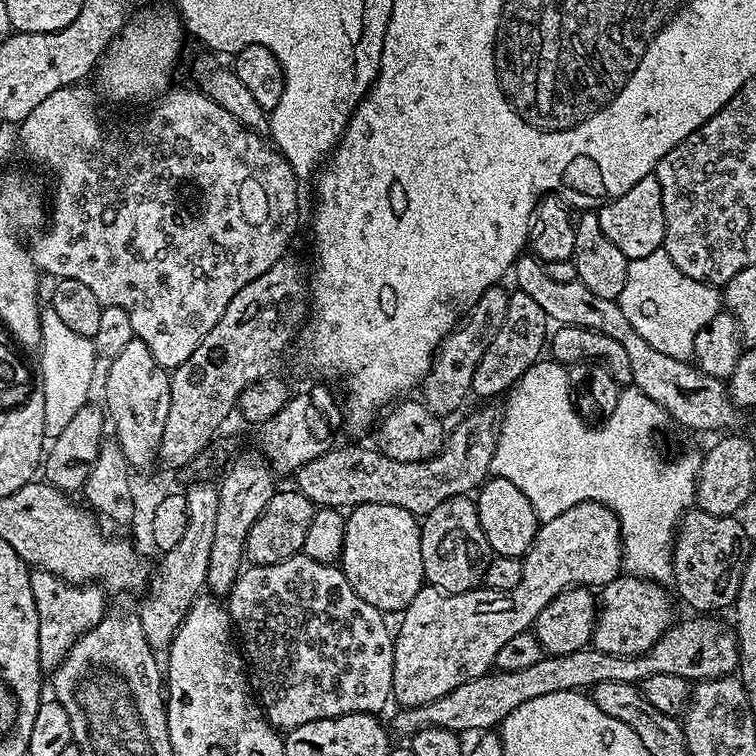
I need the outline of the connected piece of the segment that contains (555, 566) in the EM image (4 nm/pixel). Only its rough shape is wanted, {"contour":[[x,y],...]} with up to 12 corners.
{"contour":[[583,500],[545,521],[521,561],[532,600],[624,564],[620,517]]}

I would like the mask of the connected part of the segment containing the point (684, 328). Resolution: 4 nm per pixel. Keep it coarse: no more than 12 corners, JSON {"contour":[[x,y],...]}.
{"contour":[[661,250],[628,261],[618,303],[654,350],[687,357],[722,306]]}

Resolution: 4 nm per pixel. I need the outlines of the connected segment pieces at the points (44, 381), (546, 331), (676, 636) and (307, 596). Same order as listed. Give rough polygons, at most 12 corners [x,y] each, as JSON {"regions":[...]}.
{"regions":[[[51,308],[40,319],[38,363],[54,442],[83,404],[96,372],[91,337]],[[530,294],[510,310],[473,372],[471,391],[507,393],[541,359],[550,321]],[[712,620],[677,623],[647,654],[580,649],[584,680],[699,682],[735,673],[738,648]],[[303,554],[226,596],[277,730],[392,693],[385,613]]]}

